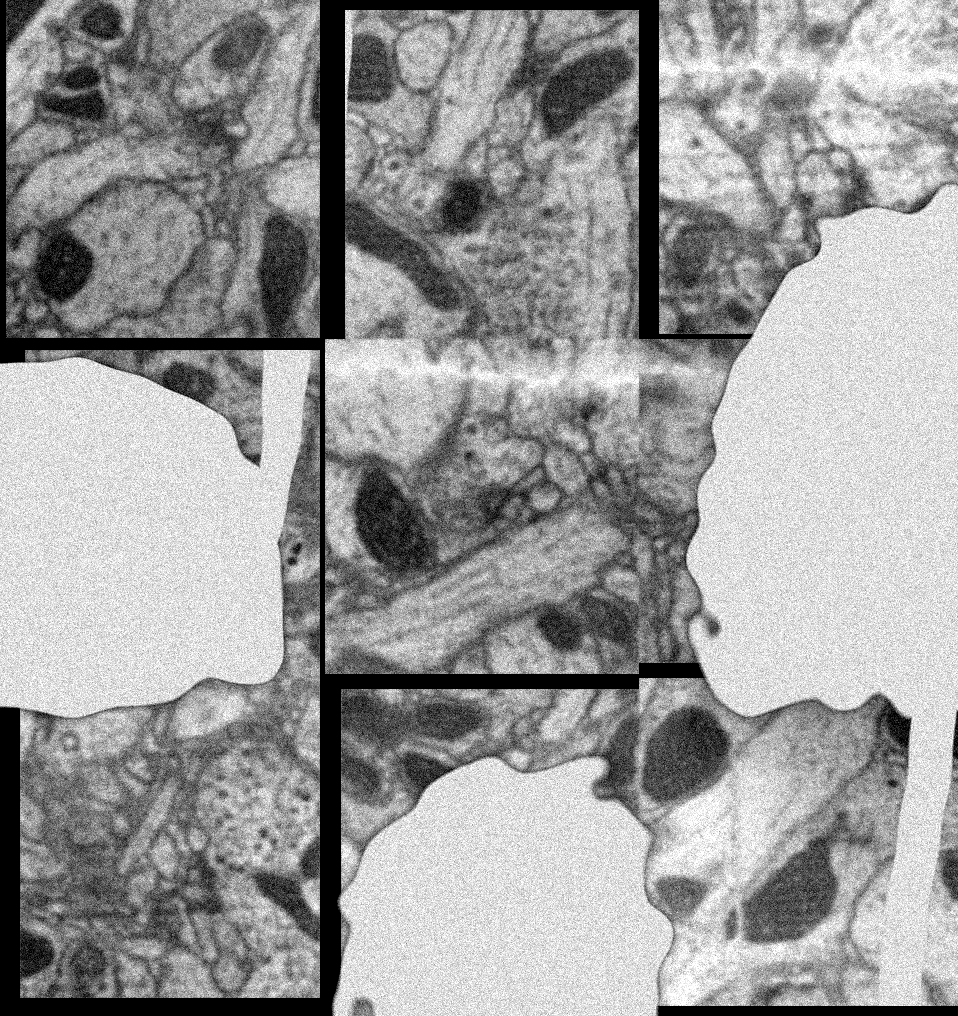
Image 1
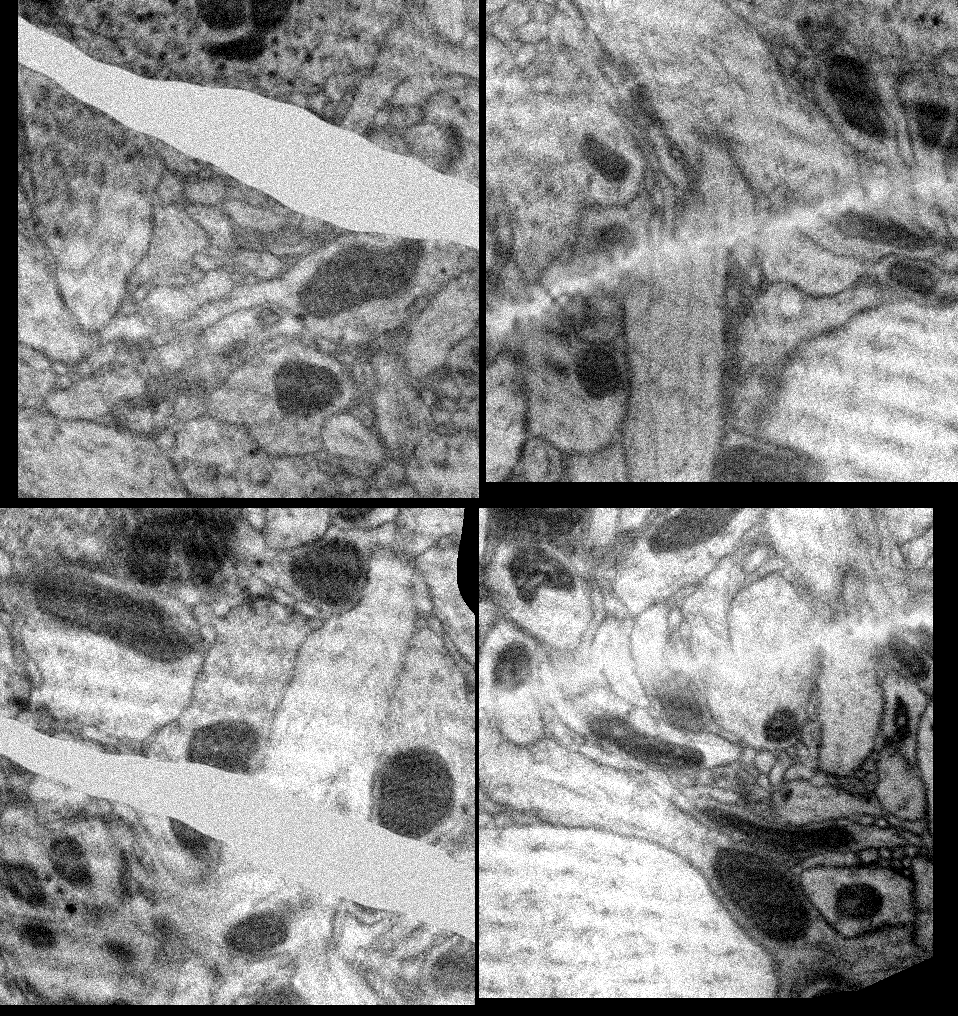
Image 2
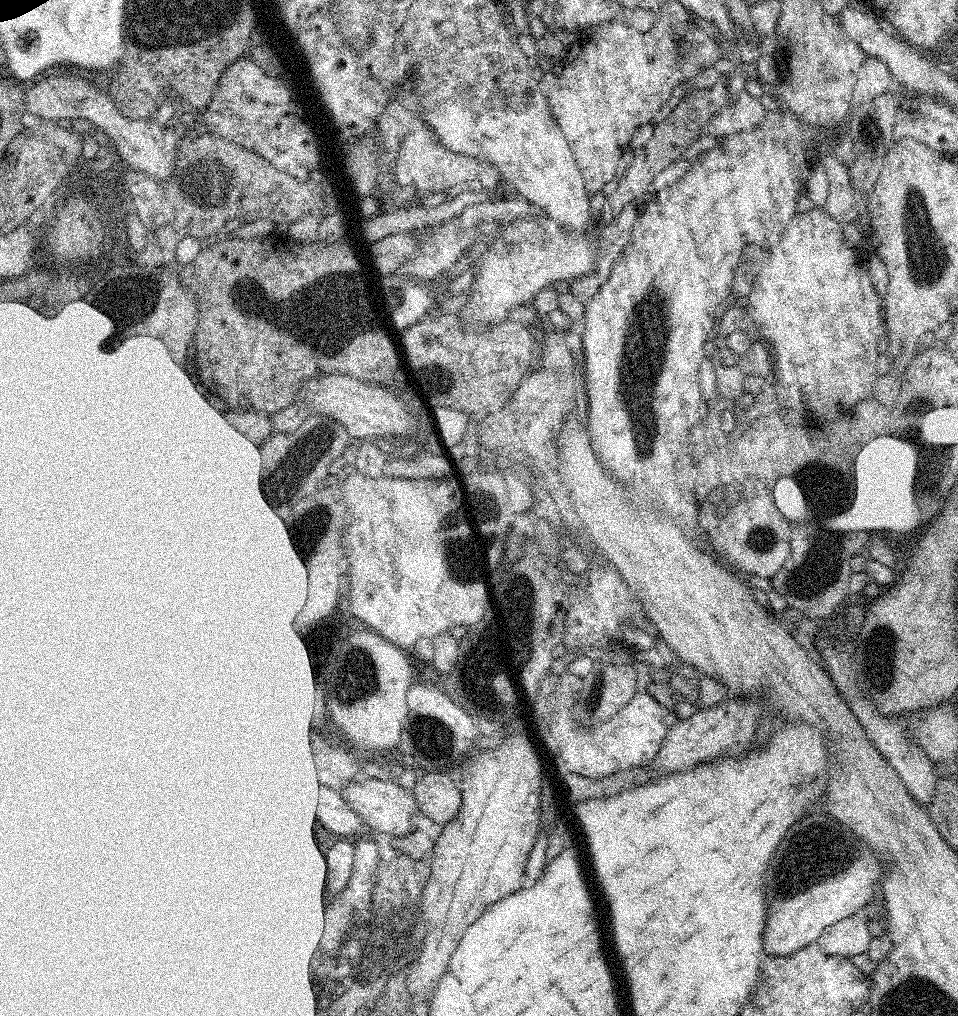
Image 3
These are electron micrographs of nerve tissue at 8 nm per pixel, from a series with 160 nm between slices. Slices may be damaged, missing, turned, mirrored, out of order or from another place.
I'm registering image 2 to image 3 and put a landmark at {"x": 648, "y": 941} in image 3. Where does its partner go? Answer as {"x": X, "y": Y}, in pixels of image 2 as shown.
{"x": 915, "y": 451}

